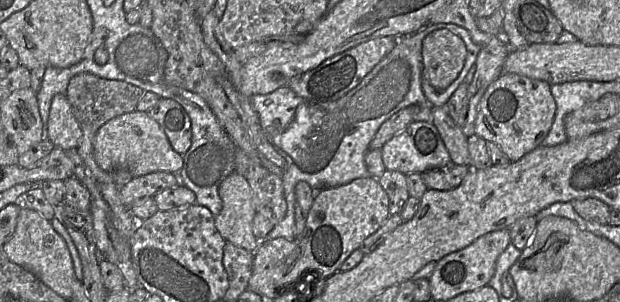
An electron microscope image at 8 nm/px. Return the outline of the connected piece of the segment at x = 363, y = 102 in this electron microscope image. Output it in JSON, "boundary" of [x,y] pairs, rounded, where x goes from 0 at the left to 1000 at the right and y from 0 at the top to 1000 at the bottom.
{"boundary":[[[708,76],[694,83],[663,116],[635,123],[640,126],[637,156],[613,202],[613,209],[585,265],[552,325],[524,341],[497,341],[481,318],[465,285],[453,288],[432,311],[410,315],[403,321],[405,344],[415,371],[419,407],[431,450],[463,533],[463,553],[455,579],[458,649],[463,669],[460,719],[442,748],[432,772],[434,795],[444,788],[476,791],[476,616],[481,603],[490,599],[508,632],[523,623],[535,623],[561,609],[569,596],[598,586],[590,550],[589,523],[595,480],[605,454],[613,417],[647,364],[661,351],[676,351],[669,381],[669,404],[695,404],[698,351],[690,341],[681,295],[681,139],[697,103],[719,96],[740,119],[753,166],[753,182],[745,235],[734,272],[734,301],[748,272],[752,248],[761,219],[766,215],[776,152],[768,146],[756,103],[731,76]]]}

